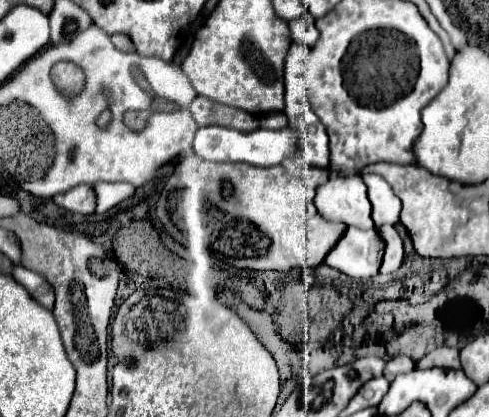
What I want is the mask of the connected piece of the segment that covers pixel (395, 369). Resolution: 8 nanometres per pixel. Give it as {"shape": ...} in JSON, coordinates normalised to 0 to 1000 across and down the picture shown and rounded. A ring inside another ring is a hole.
{"shape":[[[828,851],[804,856],[804,861],[791,871],[791,880],[787,880],[787,909],[791,909],[791,914],[804,914],[812,899],[836,894],[836,890],[845,890],[845,885],[849,885],[849,871],[845,871],[836,856],[828,856]]]}

